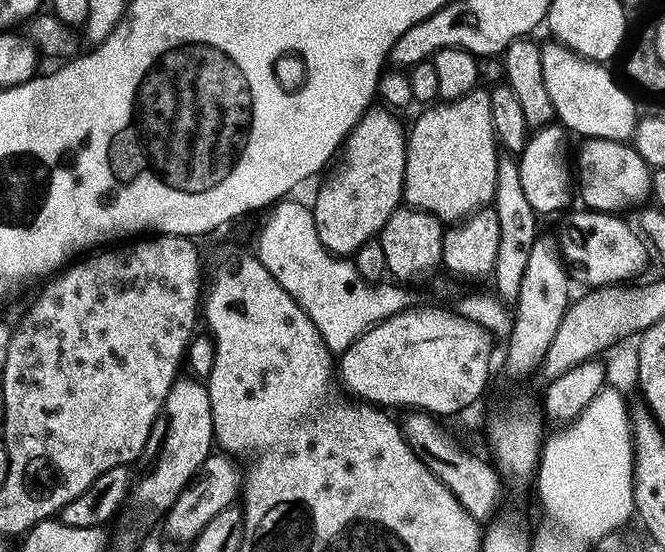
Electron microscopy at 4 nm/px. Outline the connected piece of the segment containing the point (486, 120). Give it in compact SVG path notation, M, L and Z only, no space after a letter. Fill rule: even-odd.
M476 86L456 100L445 100L425 107L406 136L403 203L429 212L441 222L459 222L493 203L498 178L498 143L491 122L490 92Z

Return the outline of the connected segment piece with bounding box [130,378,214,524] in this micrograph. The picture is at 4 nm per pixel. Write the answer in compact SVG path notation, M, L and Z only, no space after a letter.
M177 379L168 392L168 397L164 403L162 413L162 424L164 420L164 433L153 434L148 437L148 448L156 448L156 461L152 464L152 469L145 474L138 483L131 489L130 505L132 512L141 520L148 524L152 519L163 517L169 508L172 507L181 491L189 487L190 481L199 473L204 464L204 460L210 455L214 448L214 437L212 434L212 415L210 414L210 398L207 387L196 380Z

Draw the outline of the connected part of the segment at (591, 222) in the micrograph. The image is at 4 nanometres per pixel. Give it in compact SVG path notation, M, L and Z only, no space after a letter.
M581 210L564 224L558 235L562 259L571 275L585 280L588 286L623 285L635 281L648 264L649 245L631 223L619 220L611 212Z

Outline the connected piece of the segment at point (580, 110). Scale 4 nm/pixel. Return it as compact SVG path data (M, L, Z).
M547 43L540 44L542 79L546 82L546 94L550 94L550 102L556 111L555 119L569 133L577 132L580 138L631 141L638 113L627 90L604 69L607 67L603 63L587 60L562 44Z

